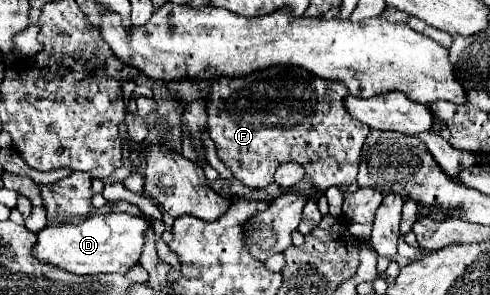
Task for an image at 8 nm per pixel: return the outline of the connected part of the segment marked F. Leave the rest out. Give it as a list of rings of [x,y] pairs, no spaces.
[[[272,66],[270,70],[258,70],[246,78],[222,78],[222,82],[214,82],[210,90],[208,134],[218,148],[220,160],[244,186],[266,188],[274,182],[272,178],[278,164],[292,160],[304,166],[306,176],[322,192],[330,186],[350,186],[356,180],[360,150],[370,128],[346,114],[342,98],[344,92],[336,94],[334,82],[322,82],[322,78],[314,78],[314,74],[308,70],[298,70],[298,66]]]

